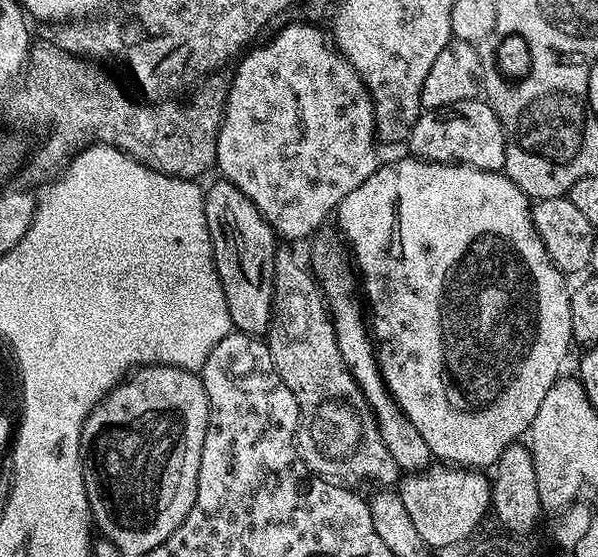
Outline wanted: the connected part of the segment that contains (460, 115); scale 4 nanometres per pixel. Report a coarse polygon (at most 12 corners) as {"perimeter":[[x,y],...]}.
{"perimeter":[[485,99],[423,109],[410,156],[498,173],[505,131]]}

